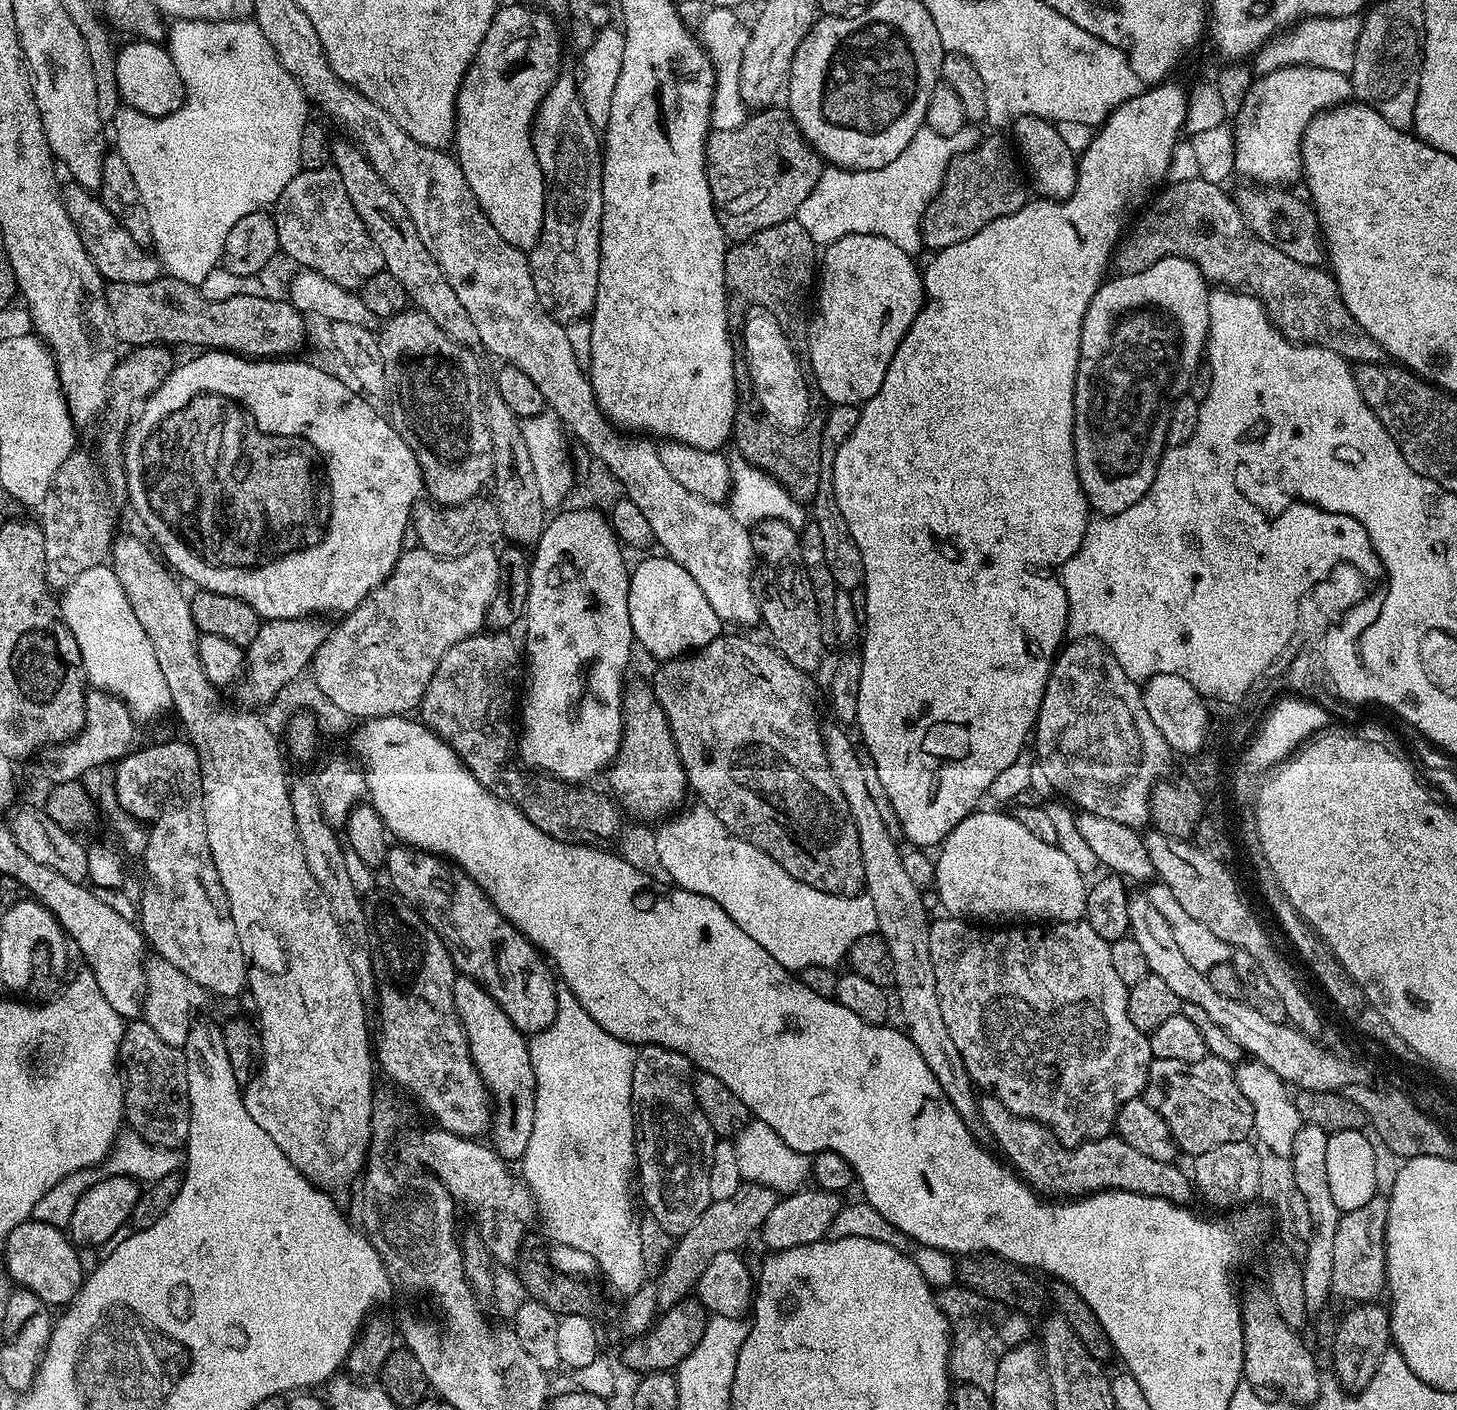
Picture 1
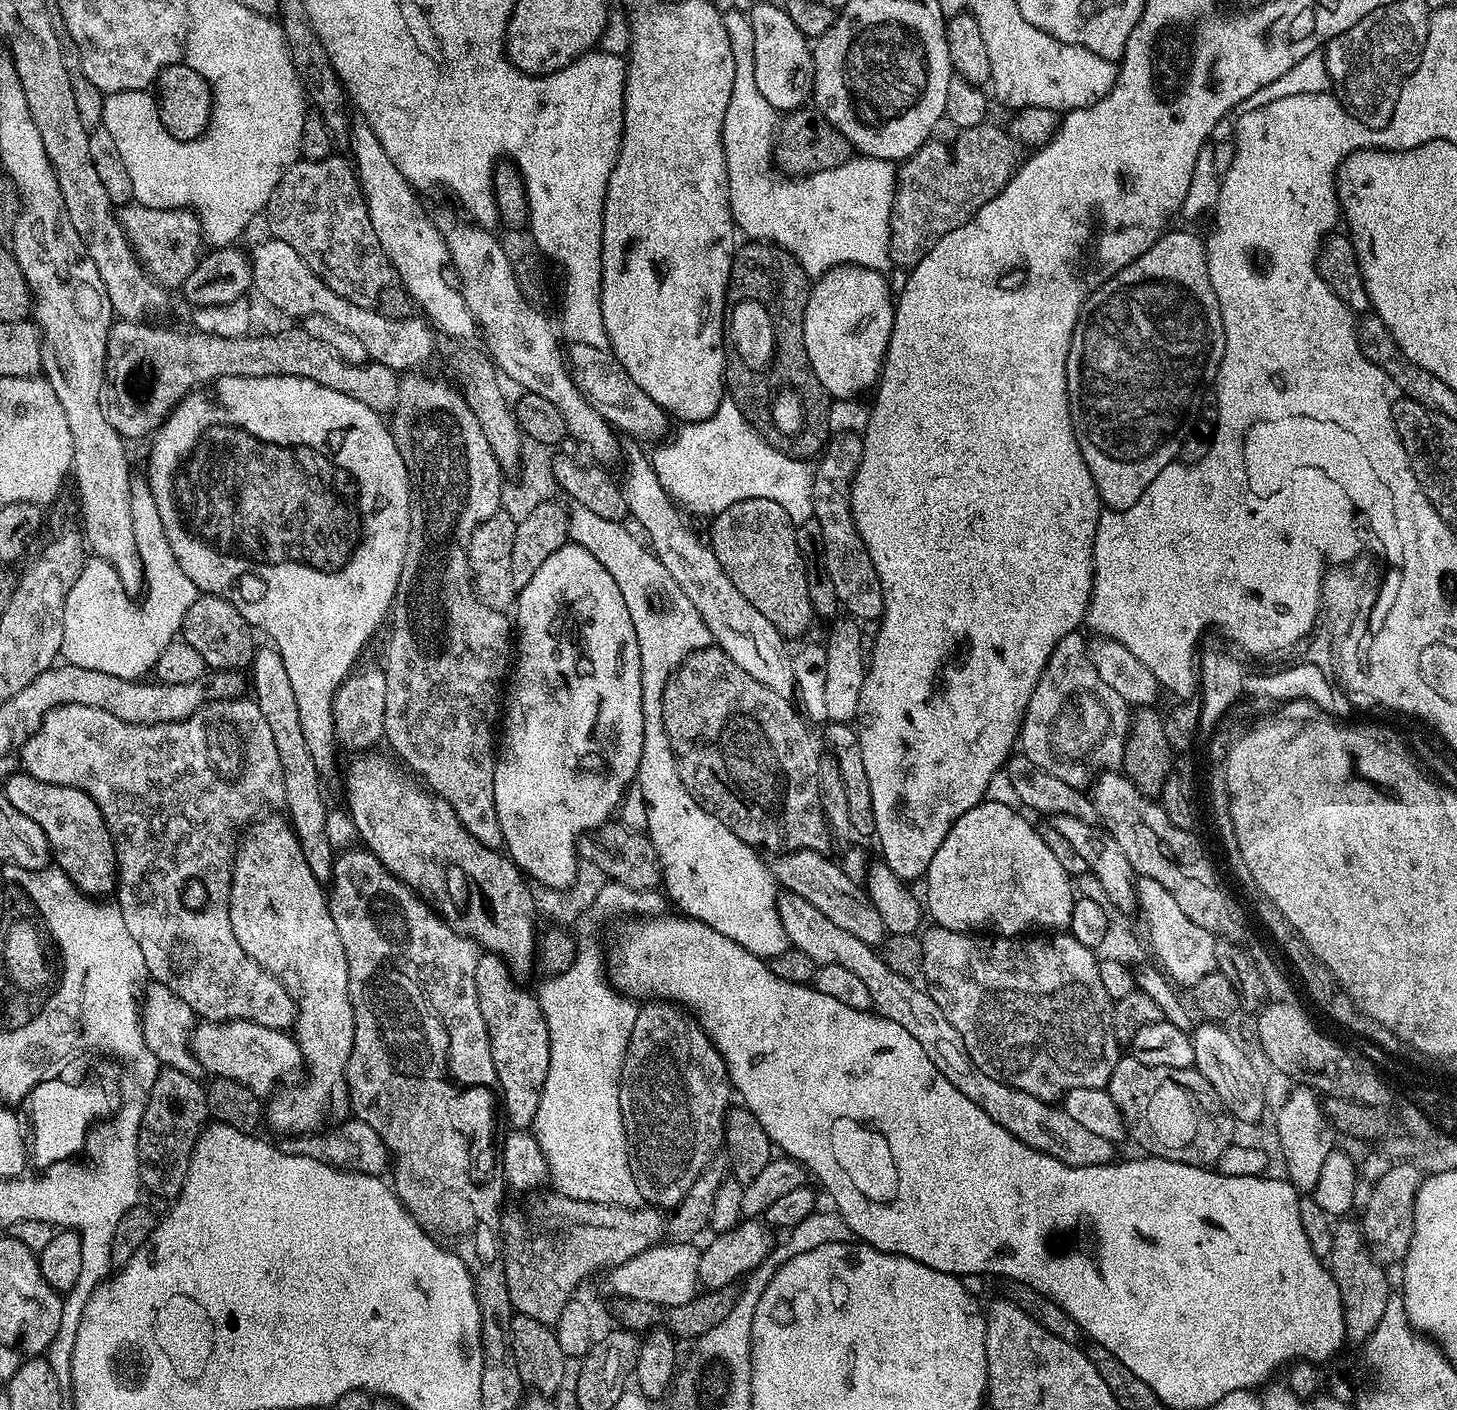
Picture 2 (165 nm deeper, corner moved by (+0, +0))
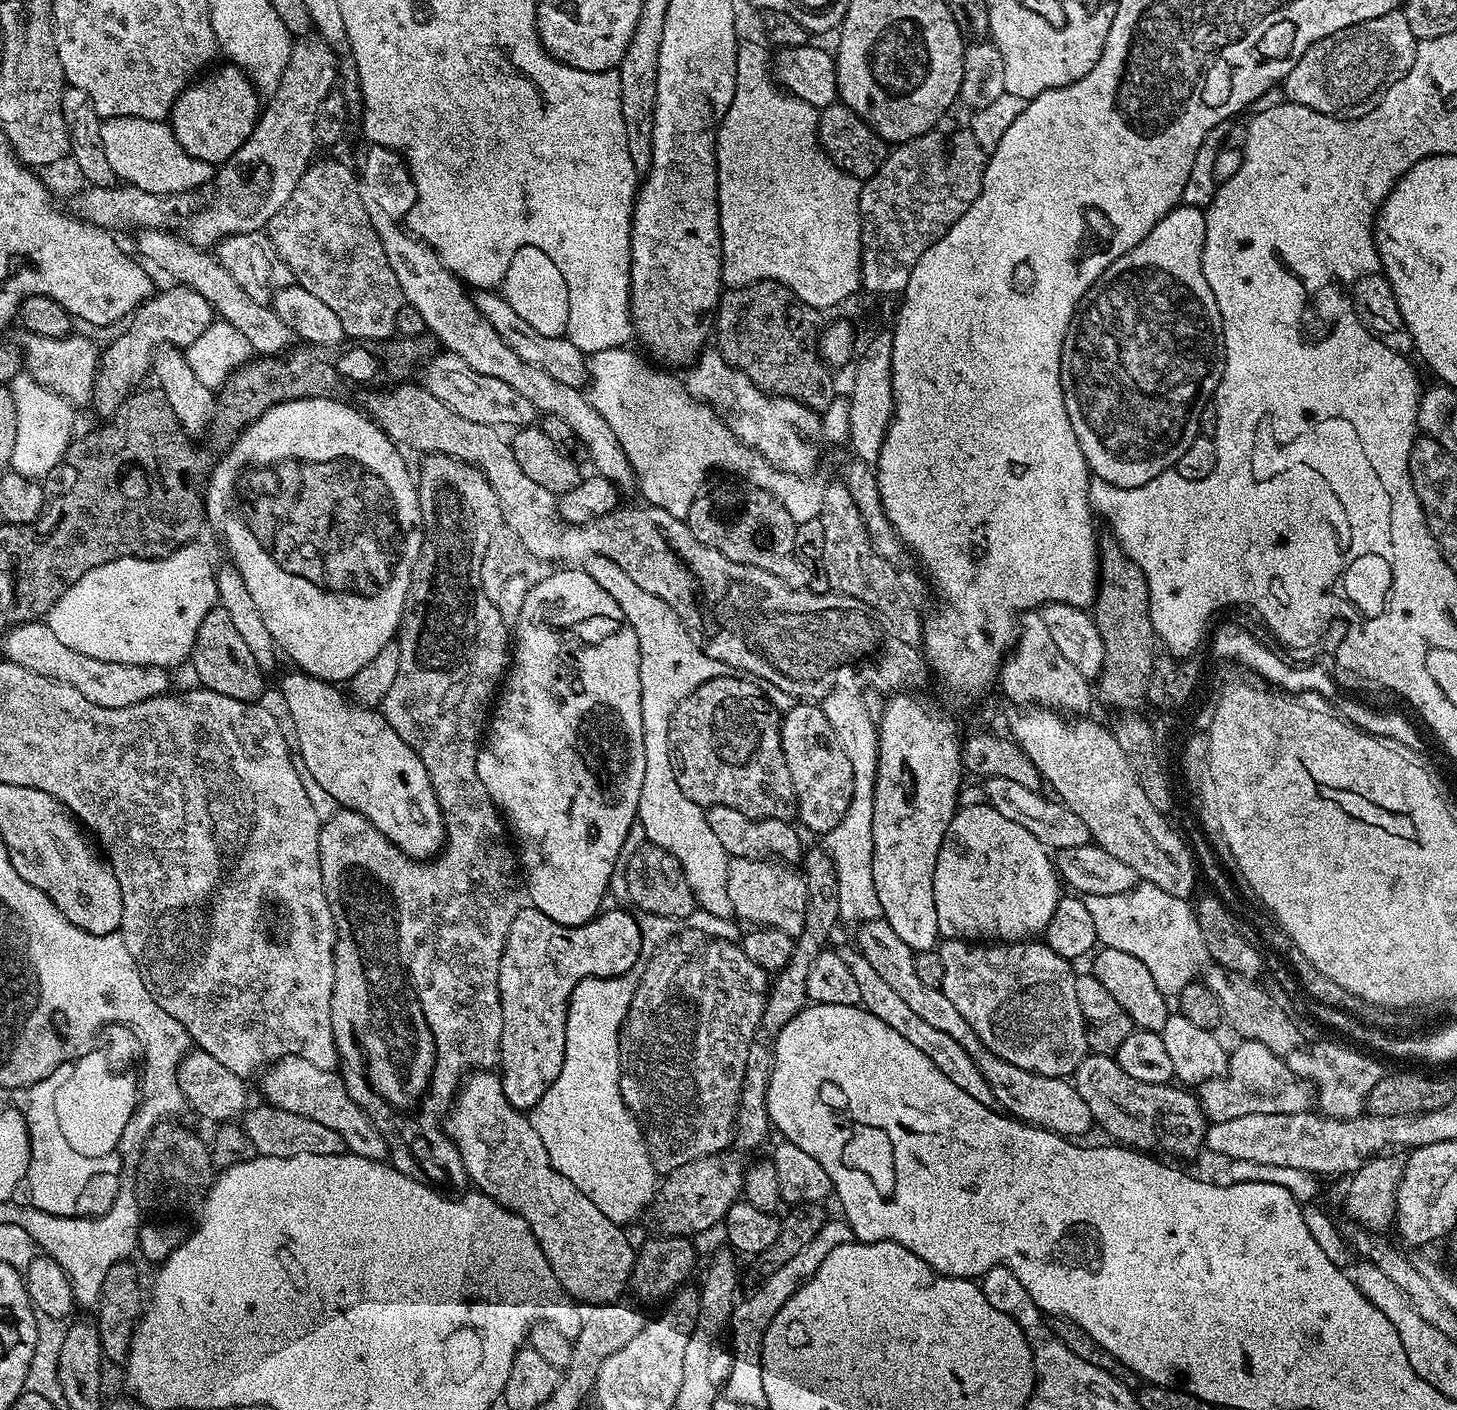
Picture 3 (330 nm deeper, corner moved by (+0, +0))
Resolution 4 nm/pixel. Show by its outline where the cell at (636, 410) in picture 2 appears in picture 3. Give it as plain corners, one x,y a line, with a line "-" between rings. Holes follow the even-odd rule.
480,290
475,293
474,299
477,310
488,319
490,326
494,326
494,330
498,330
502,342
506,342
506,346
510,346
510,350
514,350
514,354
518,354
522,362
530,362
530,366
538,366
538,370
546,370
550,378
558,378
558,382
571,388
585,387
588,380
586,356
578,350
578,346
574,346
574,342
570,342
564,336
538,334
526,322
522,322
522,318
518,318
514,310
510,310
510,302
506,302
499,291

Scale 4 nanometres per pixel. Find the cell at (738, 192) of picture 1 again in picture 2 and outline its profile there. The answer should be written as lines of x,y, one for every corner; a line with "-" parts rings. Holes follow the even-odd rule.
815,107
795,108
779,121
778,139
774,145
774,163
779,171
792,178
812,176
822,170
834,170
853,159
852,143

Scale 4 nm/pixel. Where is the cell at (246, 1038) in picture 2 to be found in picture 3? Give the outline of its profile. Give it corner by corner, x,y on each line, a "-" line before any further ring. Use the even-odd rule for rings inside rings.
284,1056
271,1065
259,1080
260,1092
264,1095
261,1097
267,1103
275,1108
290,1110
290,1114
302,1114
302,1118
314,1118
314,1122
322,1122
322,1126
336,1130
351,1155
371,1160
384,1160
387,1157
388,1147
384,1139
368,1115
356,1105
354,1098
350,1098
343,1080
335,1071
314,1066
314,1062
306,1062
306,1058

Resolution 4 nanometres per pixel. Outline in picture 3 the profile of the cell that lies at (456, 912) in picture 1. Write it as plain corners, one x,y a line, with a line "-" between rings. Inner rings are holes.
299,670
291,671
281,678
280,692
284,695
284,704
292,719
292,728
296,731
295,747
315,781
337,800
340,808
362,814
362,818
372,823
373,828
377,828
411,860
433,859
444,847
444,819
430,774
426,774
426,766
422,766
422,758
418,758
418,754
414,754
414,750
410,750
410,746
398,738
383,711
365,707
344,692
343,696
335,683
319,680

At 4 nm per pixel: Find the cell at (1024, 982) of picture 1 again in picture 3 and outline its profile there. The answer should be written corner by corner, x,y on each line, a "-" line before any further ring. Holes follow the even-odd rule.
944,940
938,948
942,958
940,991
950,998
954,1010
970,1024
970,1030
998,1058
1022,1070
1043,1076
1071,1077
1077,1066
1089,1055
1088,1029
1078,994
1077,973
1072,972
1073,961
1062,958
1050,950
1047,942
969,942

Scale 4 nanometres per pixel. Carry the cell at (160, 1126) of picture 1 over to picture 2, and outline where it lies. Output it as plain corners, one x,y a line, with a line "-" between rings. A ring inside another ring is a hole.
161,1067
154,1078
154,1086
148,1092
148,1100
144,1104
144,1113
140,1119
140,1129
136,1135
136,1158
140,1166
139,1183
156,1196
179,1196
186,1182
186,1174
190,1170
190,1158
200,1133
209,1123
210,1115
207,1106
205,1085
197,1077
182,1074
182,1070

